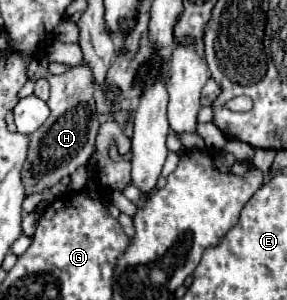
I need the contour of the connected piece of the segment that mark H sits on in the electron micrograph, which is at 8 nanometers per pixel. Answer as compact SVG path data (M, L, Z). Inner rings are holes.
M33 58L26 73L32 81L45 78L51 83L51 97L47 99L47 107L51 109L51 113L47 121L29 135L27 161L21 171L25 195L33 195L51 189L63 177L73 175L77 167L87 165L89 157L95 151L99 121L97 121L97 111L93 101L93 71L87 65L71 67L63 75L49 75L47 60Z

